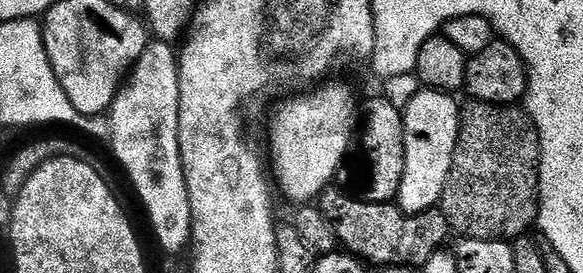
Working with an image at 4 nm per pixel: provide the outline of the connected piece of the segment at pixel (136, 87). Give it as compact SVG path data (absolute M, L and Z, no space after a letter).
M167 42L148 43L142 56L135 61L129 79L126 81L125 86L120 87L119 91L116 92L115 101L111 103L109 109L109 136L111 134L111 148L115 151L115 156L119 159L120 166L127 171L127 176L131 179L131 184L135 187L135 192L139 195L139 200L143 203L143 208L147 211L148 218L151 219L151 228L155 231L155 236L159 239L160 246L167 252L179 252L186 244L188 247L192 243L191 203L189 202L189 194L187 193L187 179L183 173L183 159L179 153L179 66L177 63L176 49L173 50L171 48L174 47Z

